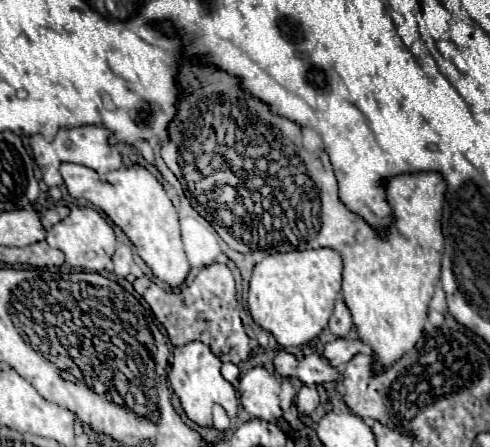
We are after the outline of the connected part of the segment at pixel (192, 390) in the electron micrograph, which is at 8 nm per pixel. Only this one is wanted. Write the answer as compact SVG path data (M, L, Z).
M200 341L174 349L174 361L172 361L172 369L168 373L168 381L170 381L172 391L180 397L180 403L182 403L186 415L200 427L212 427L212 405L216 405L216 403L226 409L228 417L236 417L236 413L238 413L236 391L222 377L220 367L222 367L222 361L210 351L208 345L204 345Z

